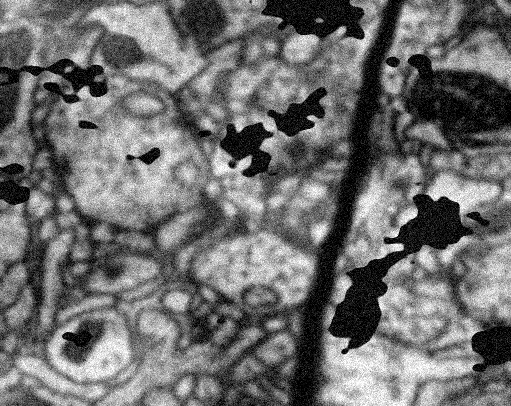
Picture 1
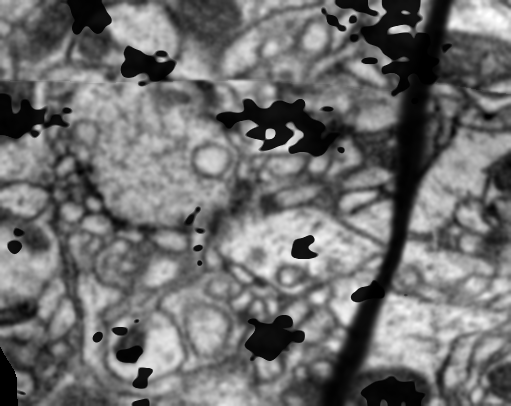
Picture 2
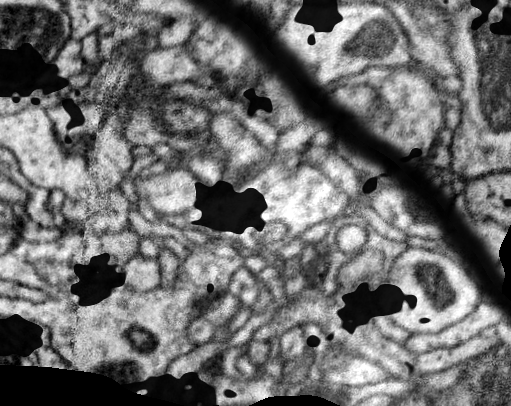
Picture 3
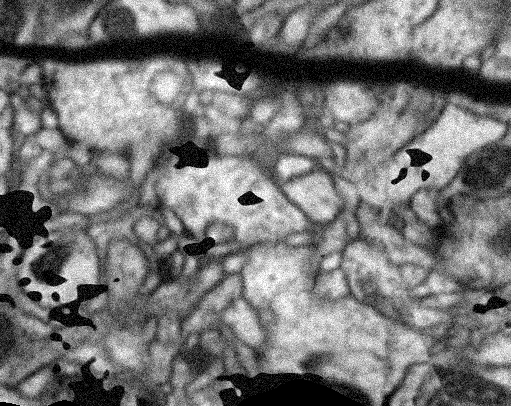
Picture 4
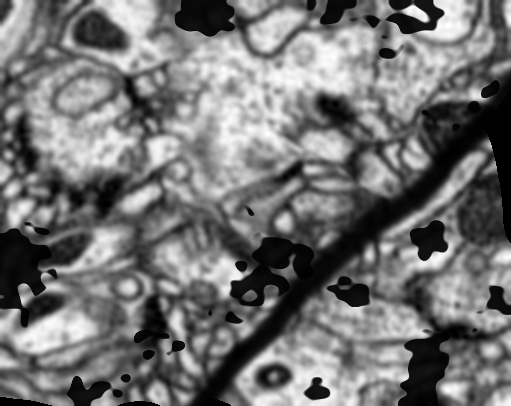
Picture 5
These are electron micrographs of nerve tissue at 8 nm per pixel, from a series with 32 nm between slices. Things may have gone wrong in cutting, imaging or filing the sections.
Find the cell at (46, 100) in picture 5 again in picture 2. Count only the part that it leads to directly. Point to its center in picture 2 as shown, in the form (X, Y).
(141, 166)

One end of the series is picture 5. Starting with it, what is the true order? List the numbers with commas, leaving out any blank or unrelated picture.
5, 3, 1, 4, 2

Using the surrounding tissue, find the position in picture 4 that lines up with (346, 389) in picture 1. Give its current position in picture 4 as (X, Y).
(349, 367)

